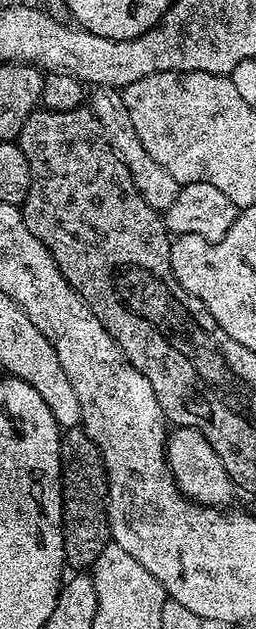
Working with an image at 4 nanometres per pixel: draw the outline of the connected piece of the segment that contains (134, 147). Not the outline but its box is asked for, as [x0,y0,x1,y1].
[88,87,180,211]

